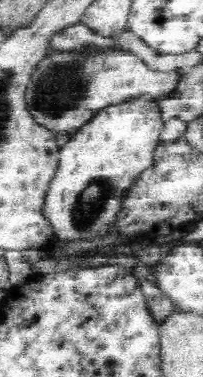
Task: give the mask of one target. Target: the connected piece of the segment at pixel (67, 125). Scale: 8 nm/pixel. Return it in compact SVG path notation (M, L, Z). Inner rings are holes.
M83 44L67 51L47 52L33 64L26 87L26 107L37 123L53 133L70 132L83 127L99 109L129 97L145 96L157 101L174 97L181 77L182 72L178 69L159 71L151 68L133 51Z

